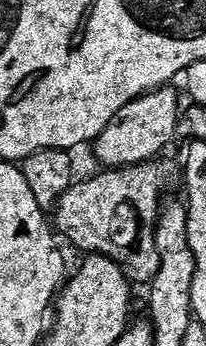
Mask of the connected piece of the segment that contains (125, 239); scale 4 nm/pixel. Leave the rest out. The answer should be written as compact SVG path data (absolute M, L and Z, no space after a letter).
M150 161L134 167L105 169L100 172L102 175L93 175L82 183L81 180L74 182L73 186L67 189L67 193L63 193L52 212L51 219L55 224L56 234L60 238L62 235L63 238L70 239L79 250L85 251L81 253L102 255L115 261L134 284L151 284L160 267L159 253L156 252L155 245L155 227L163 206L161 194L168 189L169 182L173 179L172 165L161 162Z

